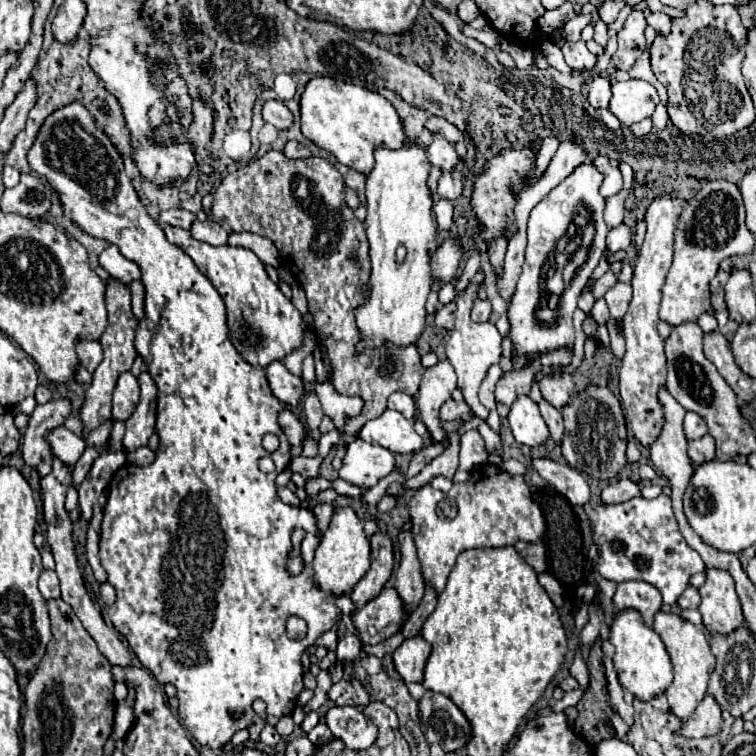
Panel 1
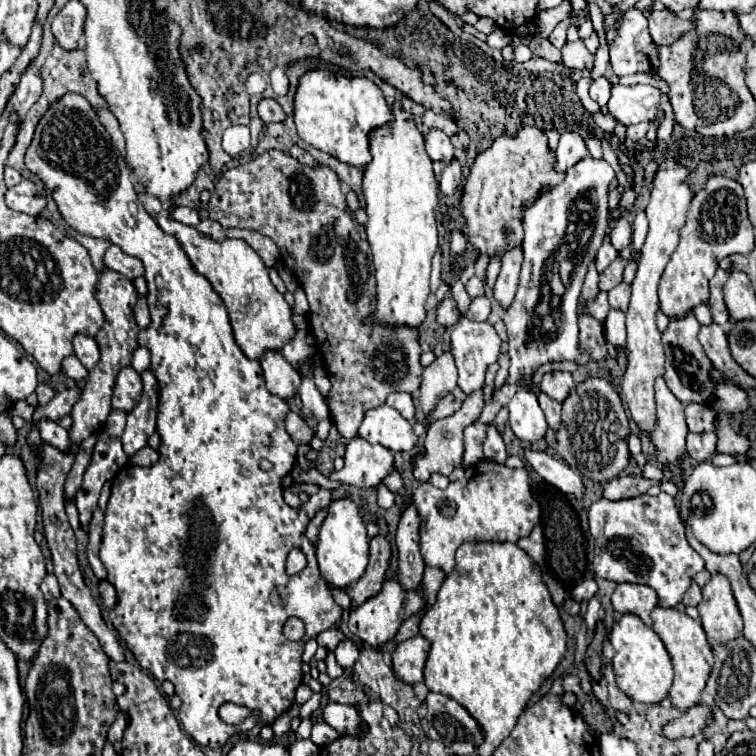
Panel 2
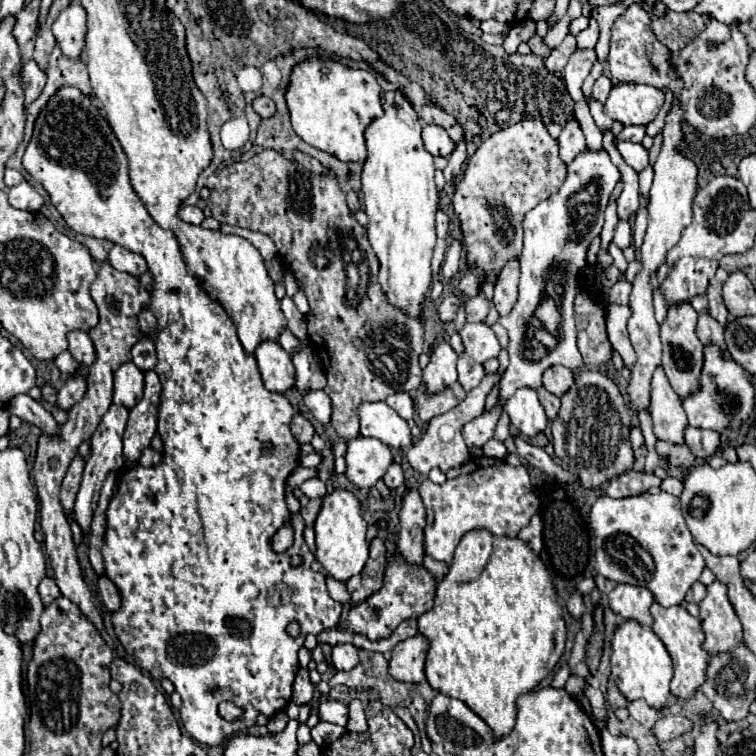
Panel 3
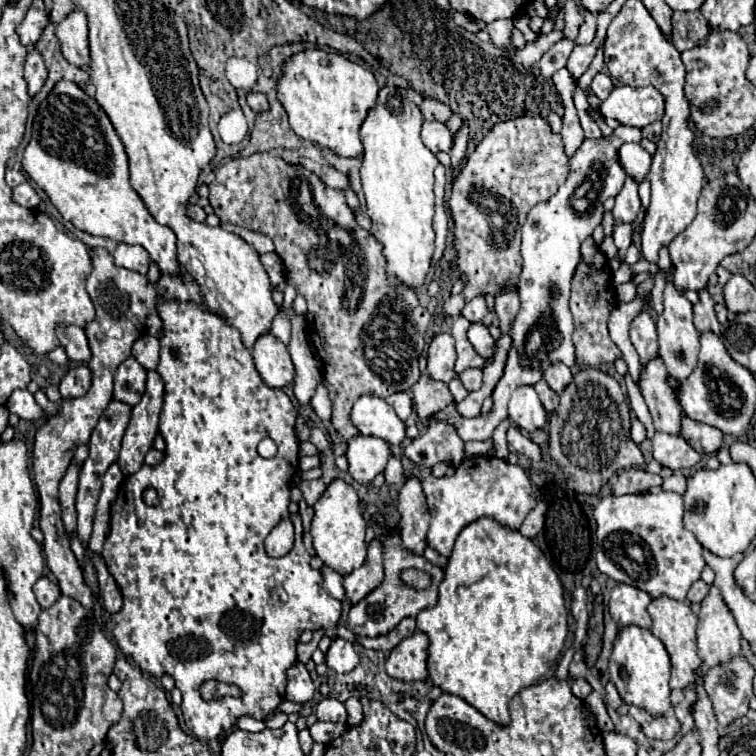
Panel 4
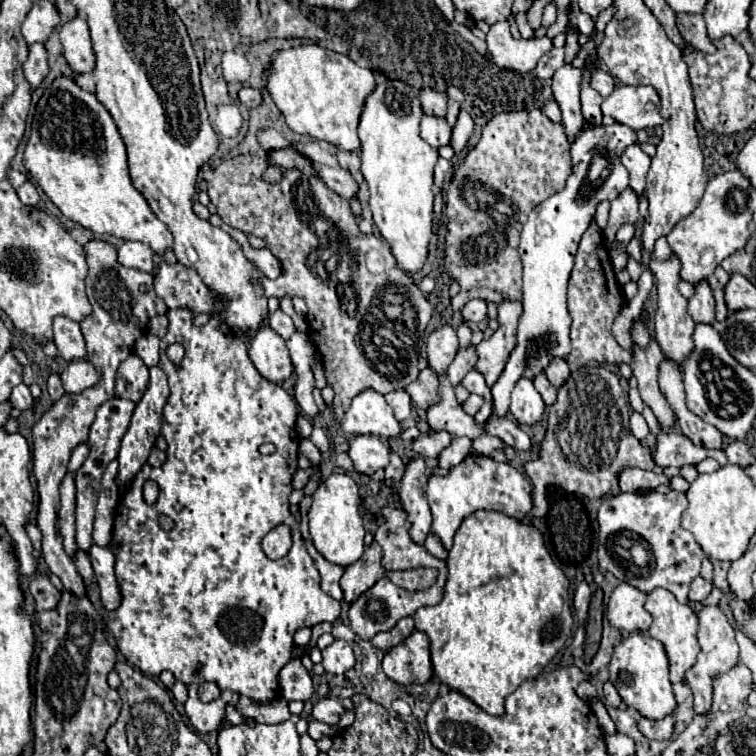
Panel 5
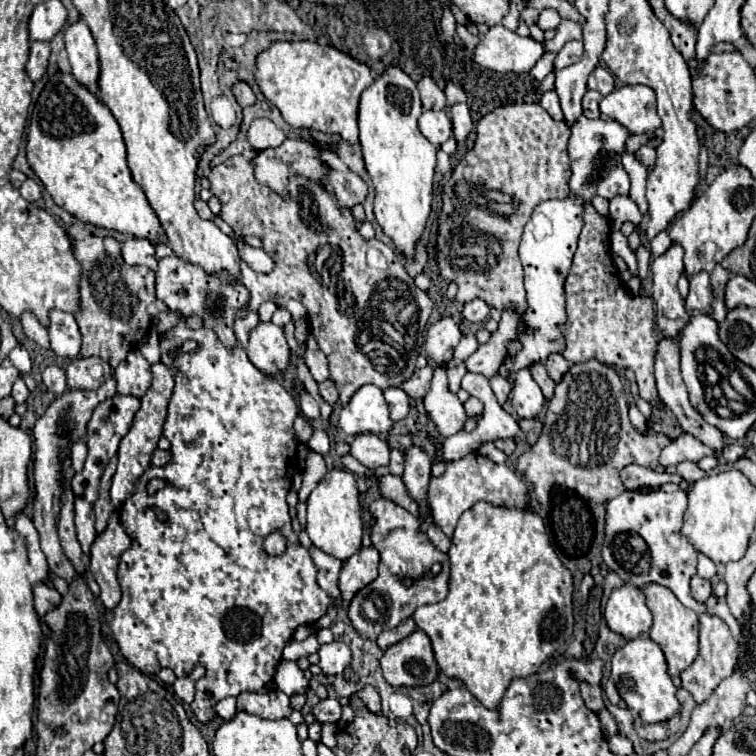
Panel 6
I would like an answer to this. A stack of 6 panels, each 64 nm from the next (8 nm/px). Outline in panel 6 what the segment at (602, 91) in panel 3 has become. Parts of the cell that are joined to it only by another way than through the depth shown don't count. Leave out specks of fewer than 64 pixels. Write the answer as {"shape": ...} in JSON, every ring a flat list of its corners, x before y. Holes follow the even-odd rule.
{"shape":[[596,66,594,72,588,78,588,90,596,90,602,96,610,94,614,90,614,86,616,86,614,84,614,76,606,68,602,68,602,66]]}

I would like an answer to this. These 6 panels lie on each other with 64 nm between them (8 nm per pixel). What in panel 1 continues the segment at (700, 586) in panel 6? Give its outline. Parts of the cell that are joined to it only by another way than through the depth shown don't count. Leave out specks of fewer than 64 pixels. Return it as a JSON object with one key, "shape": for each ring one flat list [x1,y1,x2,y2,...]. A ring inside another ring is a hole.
{"shape":[[688,586,684,590,684,594,678,598,680,608,698,608,698,604,700,604,700,594,694,586]]}

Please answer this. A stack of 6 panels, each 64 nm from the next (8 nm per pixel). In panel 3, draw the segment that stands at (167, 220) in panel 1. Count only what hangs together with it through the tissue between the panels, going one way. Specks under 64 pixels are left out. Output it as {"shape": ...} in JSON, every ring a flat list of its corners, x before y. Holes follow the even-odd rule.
{"shape":[[182,206,180,208,180,218,190,222,190,224,202,224,204,222,204,212,198,206]]}

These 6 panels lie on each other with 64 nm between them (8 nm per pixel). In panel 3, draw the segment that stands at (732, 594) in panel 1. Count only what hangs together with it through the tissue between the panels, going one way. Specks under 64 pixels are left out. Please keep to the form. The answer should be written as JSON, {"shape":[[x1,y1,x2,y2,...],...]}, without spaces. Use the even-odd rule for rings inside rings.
{"shape":[[714,580,700,602,700,628,704,632,702,648,714,656,732,652,742,642,742,624,726,596,726,586]]}

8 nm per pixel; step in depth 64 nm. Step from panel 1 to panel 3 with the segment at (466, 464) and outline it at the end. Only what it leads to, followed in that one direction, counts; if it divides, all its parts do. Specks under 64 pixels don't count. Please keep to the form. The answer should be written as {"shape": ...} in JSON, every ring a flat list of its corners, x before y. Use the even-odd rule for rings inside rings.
{"shape":[[496,404,490,412,478,416,476,420,470,420,462,426,462,436,466,440,468,446,484,446,492,434,494,434,494,428,496,428,496,422,500,418,500,414,504,412,504,406]]}

